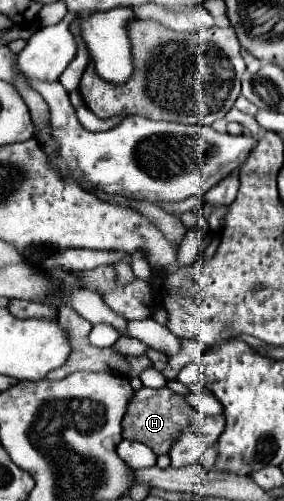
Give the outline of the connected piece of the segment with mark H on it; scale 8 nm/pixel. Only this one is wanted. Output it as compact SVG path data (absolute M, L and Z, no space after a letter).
M142 387L142 389L134 391L134 395L128 403L126 415L122 419L122 437L140 441L140 443L148 445L156 455L162 455L162 453L168 453L174 439L178 439L178 435L188 429L190 417L192 417L192 407L188 405L188 401L182 395L176 395L168 387L162 387L162 389Z

